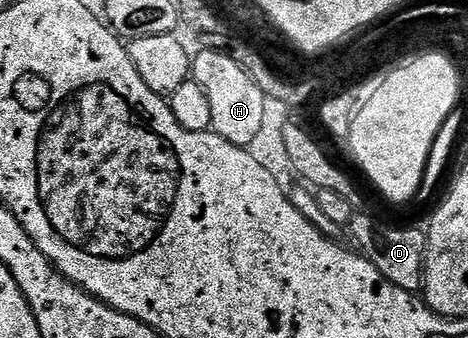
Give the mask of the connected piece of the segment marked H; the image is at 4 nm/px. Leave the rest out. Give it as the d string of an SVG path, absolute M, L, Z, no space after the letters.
M219 49L199 50L190 61L190 77L208 96L212 120L211 132L241 147L254 144L258 131L261 130L265 96L258 83L234 61L230 53Z

